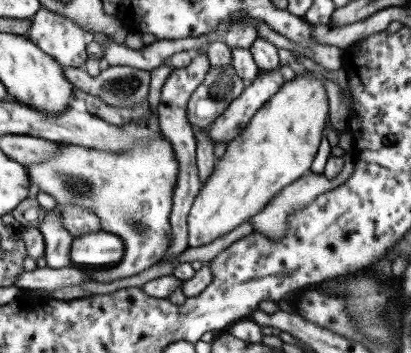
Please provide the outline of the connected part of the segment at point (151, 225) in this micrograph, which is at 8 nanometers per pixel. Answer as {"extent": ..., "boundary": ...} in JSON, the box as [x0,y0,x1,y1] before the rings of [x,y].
{"extent":[26,132,178,283],"boundary":[[[160,132],[140,139],[120,153],[62,143],[60,153],[26,166],[28,182],[36,184],[40,192],[50,194],[57,206],[74,204],[88,208],[96,214],[100,231],[112,232],[122,238],[124,254],[116,268],[86,270],[88,277],[100,283],[138,274],[156,264],[164,255],[172,235],[168,214],[177,174],[178,161],[174,149]]]}

